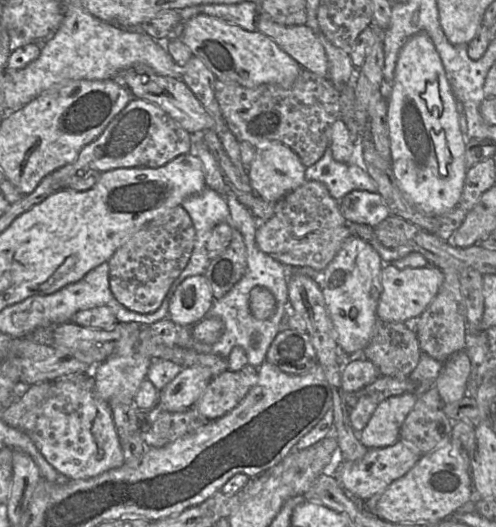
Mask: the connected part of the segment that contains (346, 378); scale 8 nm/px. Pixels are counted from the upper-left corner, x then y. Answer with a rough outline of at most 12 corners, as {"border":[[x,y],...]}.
{"border":[[351,356],[341,370],[346,393],[363,390],[381,377],[362,356]]}

